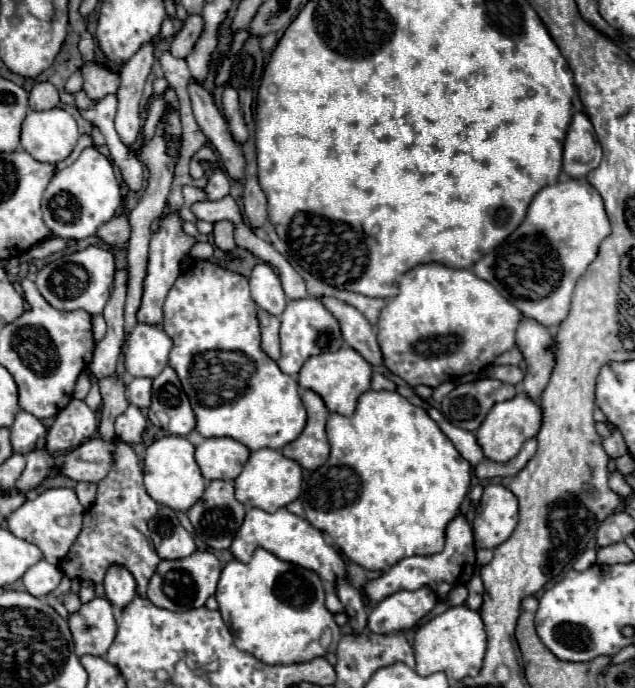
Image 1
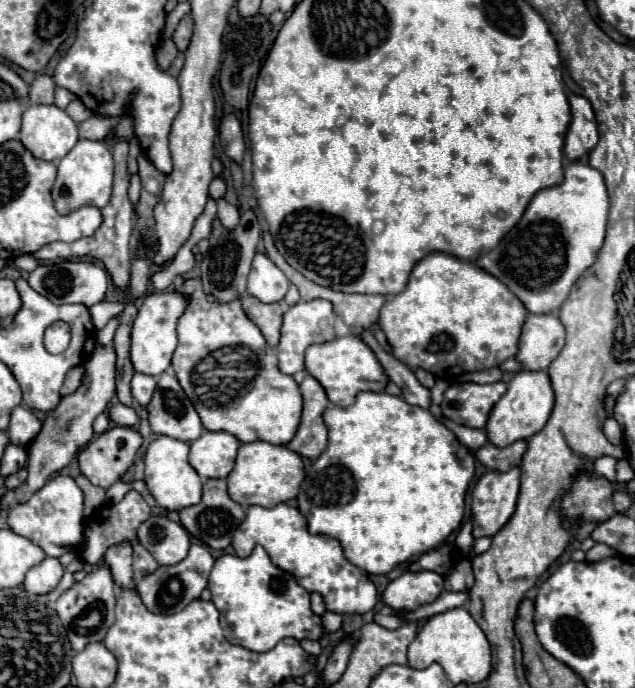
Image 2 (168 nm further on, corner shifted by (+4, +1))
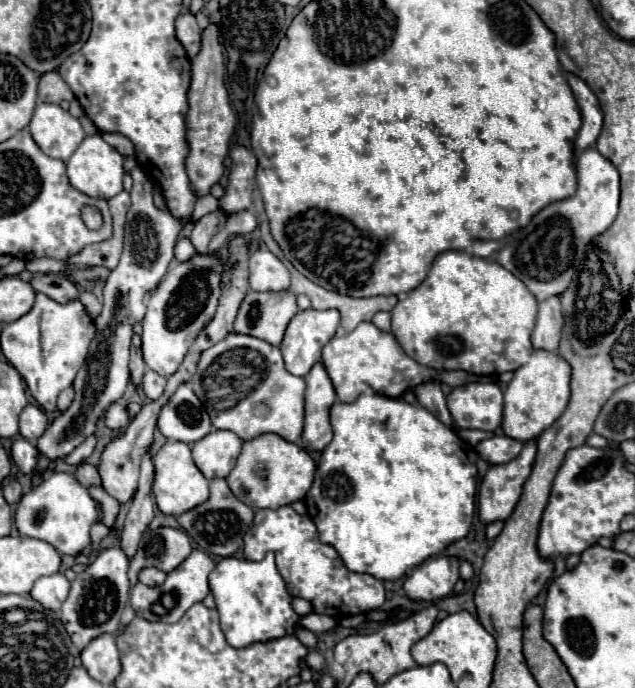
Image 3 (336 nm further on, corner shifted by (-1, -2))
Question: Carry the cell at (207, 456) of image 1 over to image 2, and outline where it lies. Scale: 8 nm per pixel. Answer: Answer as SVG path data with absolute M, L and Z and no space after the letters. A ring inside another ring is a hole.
M203 431L199 439L191 443L189 463L203 477L225 479L233 469L239 439L225 431Z

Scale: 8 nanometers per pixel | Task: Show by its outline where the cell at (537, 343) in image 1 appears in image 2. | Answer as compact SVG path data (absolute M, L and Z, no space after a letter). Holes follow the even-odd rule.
M527 315L523 325L517 359L529 371L543 371L559 355L565 345L565 329L559 317L553 315Z

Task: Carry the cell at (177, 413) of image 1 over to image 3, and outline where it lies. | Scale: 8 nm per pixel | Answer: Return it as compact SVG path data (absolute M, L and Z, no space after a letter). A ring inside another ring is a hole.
M184 382L168 398L158 416L158 430L168 440L194 444L212 432L212 422L196 394Z

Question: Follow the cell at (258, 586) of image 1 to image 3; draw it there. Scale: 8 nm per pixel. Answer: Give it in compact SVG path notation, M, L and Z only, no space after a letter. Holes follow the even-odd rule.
M266 554L260 562L246 558L222 558L210 572L210 592L216 600L222 632L230 646L248 648L256 642L268 642L294 634L300 616L292 608L292 594L274 566L274 554Z

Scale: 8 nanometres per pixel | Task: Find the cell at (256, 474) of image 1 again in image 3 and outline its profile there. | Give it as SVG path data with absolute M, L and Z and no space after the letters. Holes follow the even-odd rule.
M262 434L242 444L238 462L234 470L228 474L226 482L232 494L240 502L248 504L250 508L276 510L280 506L292 504L306 496L314 480L314 470L316 470L316 464L302 446L286 442L284 438L278 438L278 434Z

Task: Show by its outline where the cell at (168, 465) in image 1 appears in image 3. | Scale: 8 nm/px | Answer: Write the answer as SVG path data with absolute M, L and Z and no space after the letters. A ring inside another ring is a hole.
M168 440L152 458L154 462L154 484L152 484L152 494L156 498L158 508L164 514L172 514L172 516L180 516L196 506L200 506L202 502L206 502L208 498L208 480L202 476L202 472L194 466L192 454L190 454L190 446L184 442L174 442Z

